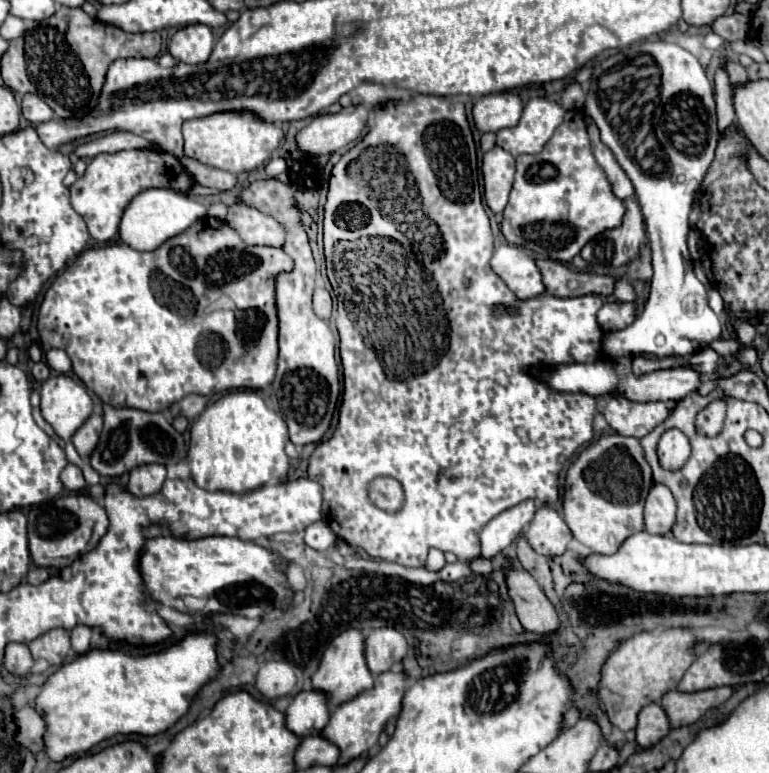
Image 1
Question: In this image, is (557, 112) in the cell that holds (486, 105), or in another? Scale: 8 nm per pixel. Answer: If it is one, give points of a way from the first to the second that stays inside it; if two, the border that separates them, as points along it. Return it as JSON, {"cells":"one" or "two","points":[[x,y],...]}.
{"cells":"two","points":[[496,133],[499,132],[499,130],[502,130],[503,128],[517,126],[519,120],[521,119],[521,114],[524,108],[525,100]]}

